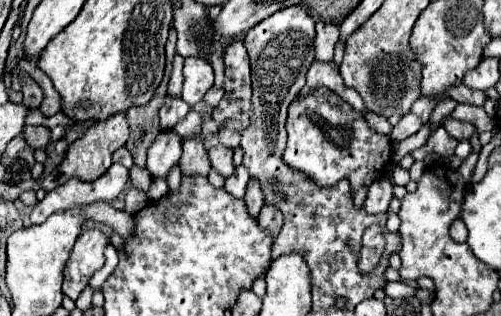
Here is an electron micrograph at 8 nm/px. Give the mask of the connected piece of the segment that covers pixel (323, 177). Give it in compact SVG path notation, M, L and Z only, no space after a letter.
M318 88L308 96L298 96L288 110L286 130L288 146L284 150L284 162L304 172L318 186L334 186L340 178L348 178L352 190L358 190L380 178L384 158L386 166L390 164L390 138L372 130L366 118L330 88Z

